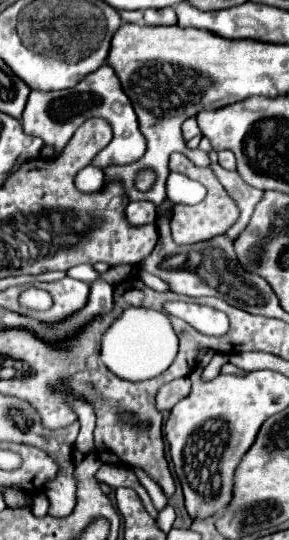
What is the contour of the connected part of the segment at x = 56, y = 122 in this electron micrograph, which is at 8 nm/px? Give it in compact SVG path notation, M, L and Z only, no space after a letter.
M103 64L95 72L87 74L79 84L75 84L75 88L65 88L59 92L31 92L21 122L27 134L39 136L47 146L55 146L59 154L71 140L73 132L89 118L105 118L113 128L113 140L95 156L95 160L91 161L92 165L107 168L115 164L131 164L145 154L147 140L141 134L133 106L121 90L119 78L109 64Z

